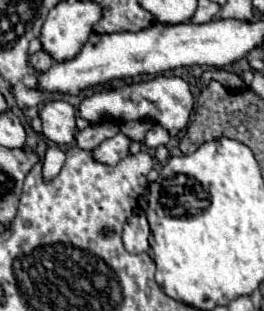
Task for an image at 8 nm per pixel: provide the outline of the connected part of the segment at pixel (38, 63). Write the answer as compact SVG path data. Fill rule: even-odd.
M39 50L39 52L35 52L35 54L31 56L31 66L33 66L33 70L37 70L37 72L45 72L45 70L49 70L53 64L55 64L55 60L53 60L47 52L43 52L43 50Z

